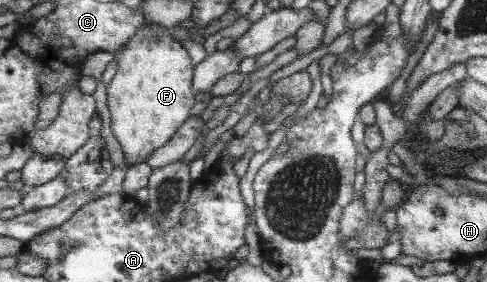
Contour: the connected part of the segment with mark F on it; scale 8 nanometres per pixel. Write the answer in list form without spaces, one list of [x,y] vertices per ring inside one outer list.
[[[145,22],[118,52],[118,68],[107,84],[111,129],[123,151],[123,165],[141,164],[166,145],[185,124],[193,106],[191,60],[167,32],[155,32]]]

